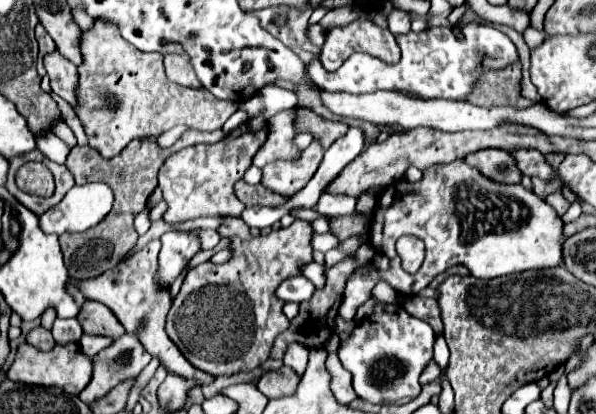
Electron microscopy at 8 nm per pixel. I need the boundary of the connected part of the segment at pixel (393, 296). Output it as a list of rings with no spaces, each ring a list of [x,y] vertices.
[[[379,282],[372,293],[373,297],[387,304],[395,304],[397,302],[398,293],[385,282]]]

